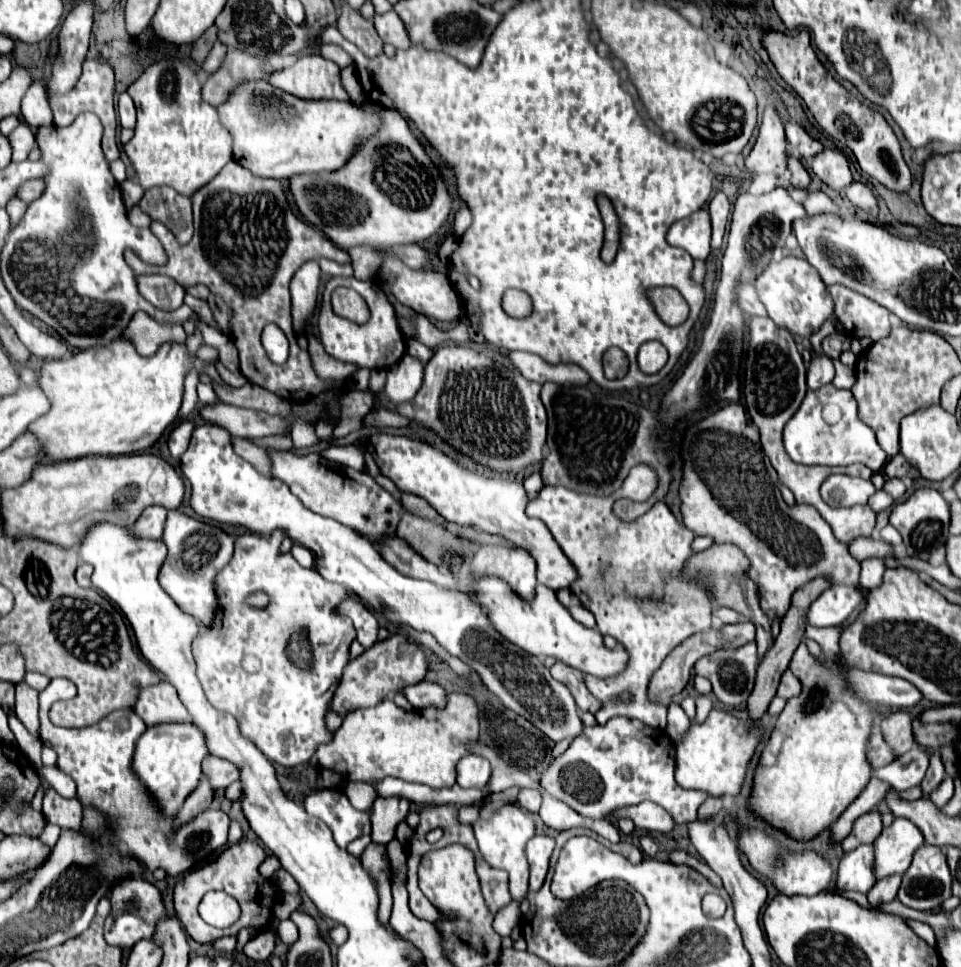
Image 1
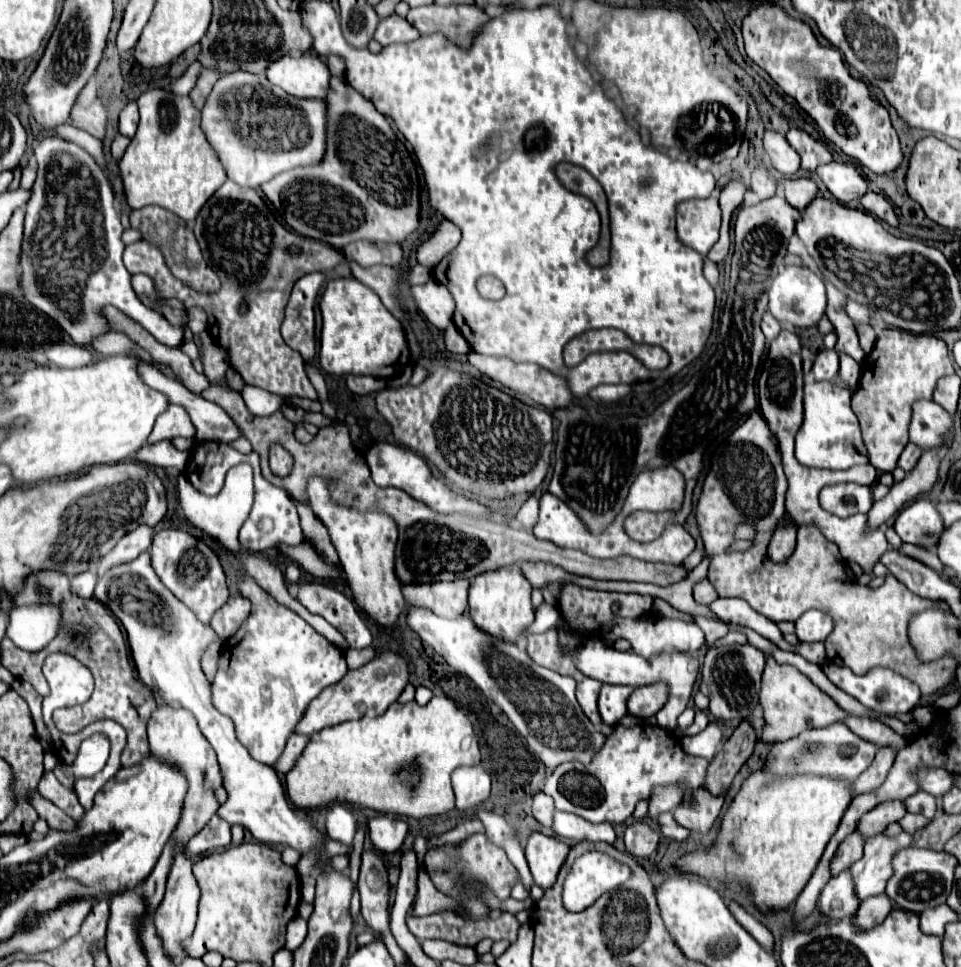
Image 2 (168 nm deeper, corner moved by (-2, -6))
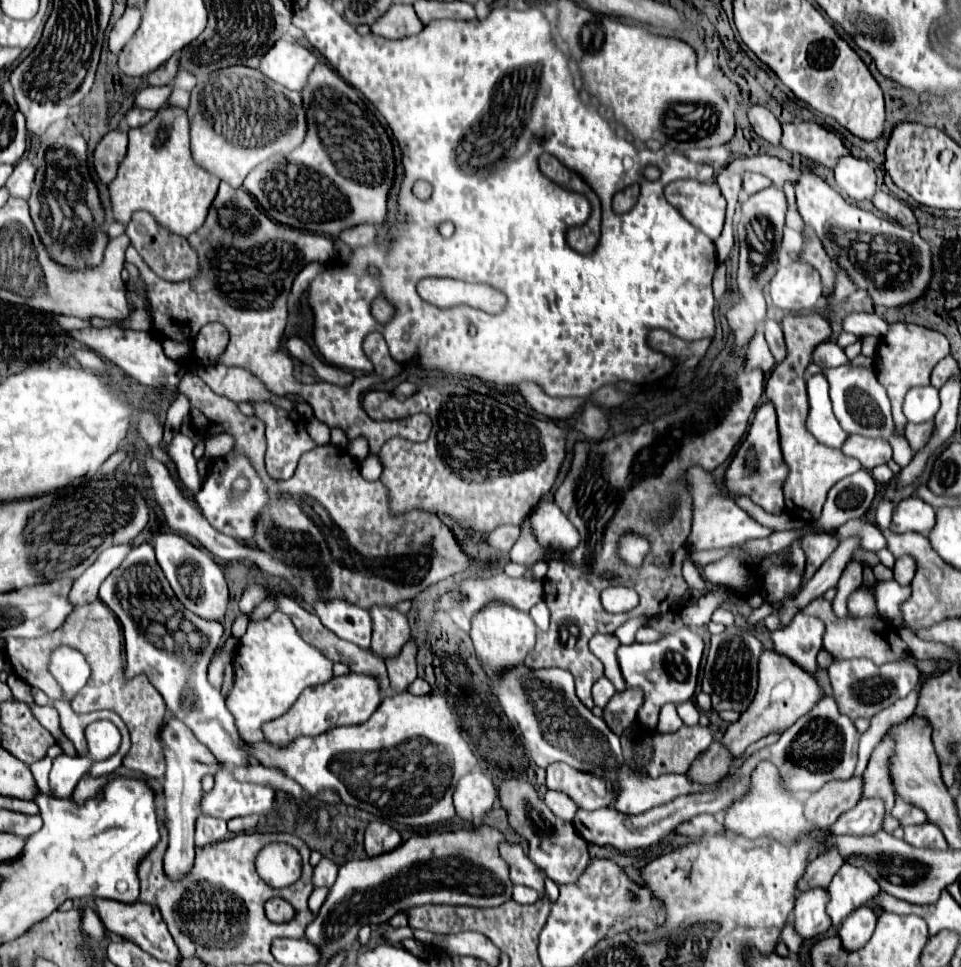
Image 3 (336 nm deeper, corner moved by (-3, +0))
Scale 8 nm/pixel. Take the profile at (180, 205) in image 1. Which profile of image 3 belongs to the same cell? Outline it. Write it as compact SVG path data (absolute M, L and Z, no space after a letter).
M135 212L125 234L129 236L131 244L137 248L139 256L145 260L145 264L159 276L165 280L189 280L197 274L199 264L197 264L197 254L195 250L189 246L189 242L181 236L175 236L167 230L163 230L151 214L147 212Z

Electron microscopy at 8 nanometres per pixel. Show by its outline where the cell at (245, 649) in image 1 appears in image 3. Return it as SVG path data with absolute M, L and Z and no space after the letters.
M275 612L261 622L251 622L235 654L235 686L227 698L227 708L235 718L237 732L243 742L263 742L261 724L279 718L299 698L299 694L315 684L325 684L333 678L333 662L317 648L309 646L295 630L293 622Z

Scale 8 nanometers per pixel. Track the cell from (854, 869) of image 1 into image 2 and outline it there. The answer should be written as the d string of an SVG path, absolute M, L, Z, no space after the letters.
M848 870L840 872L824 886L818 906L826 916L836 920L850 916L858 910L860 900L856 896L856 890L852 888L852 874Z

